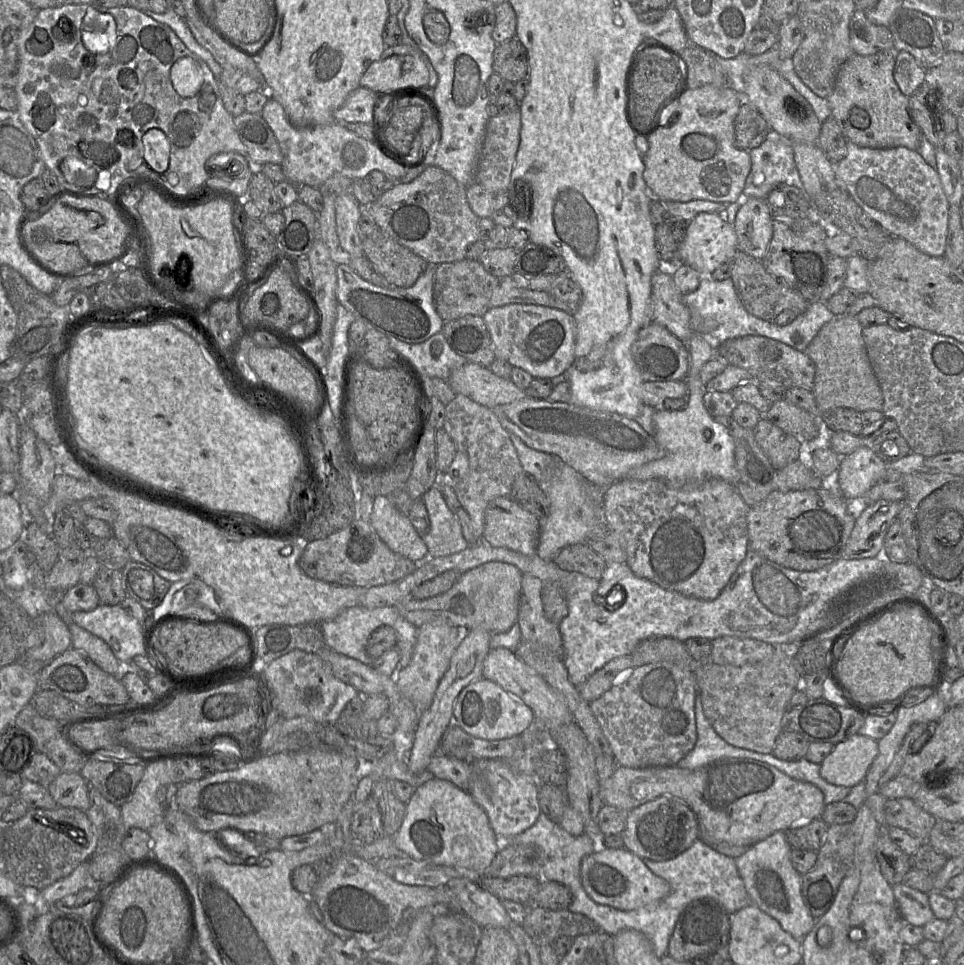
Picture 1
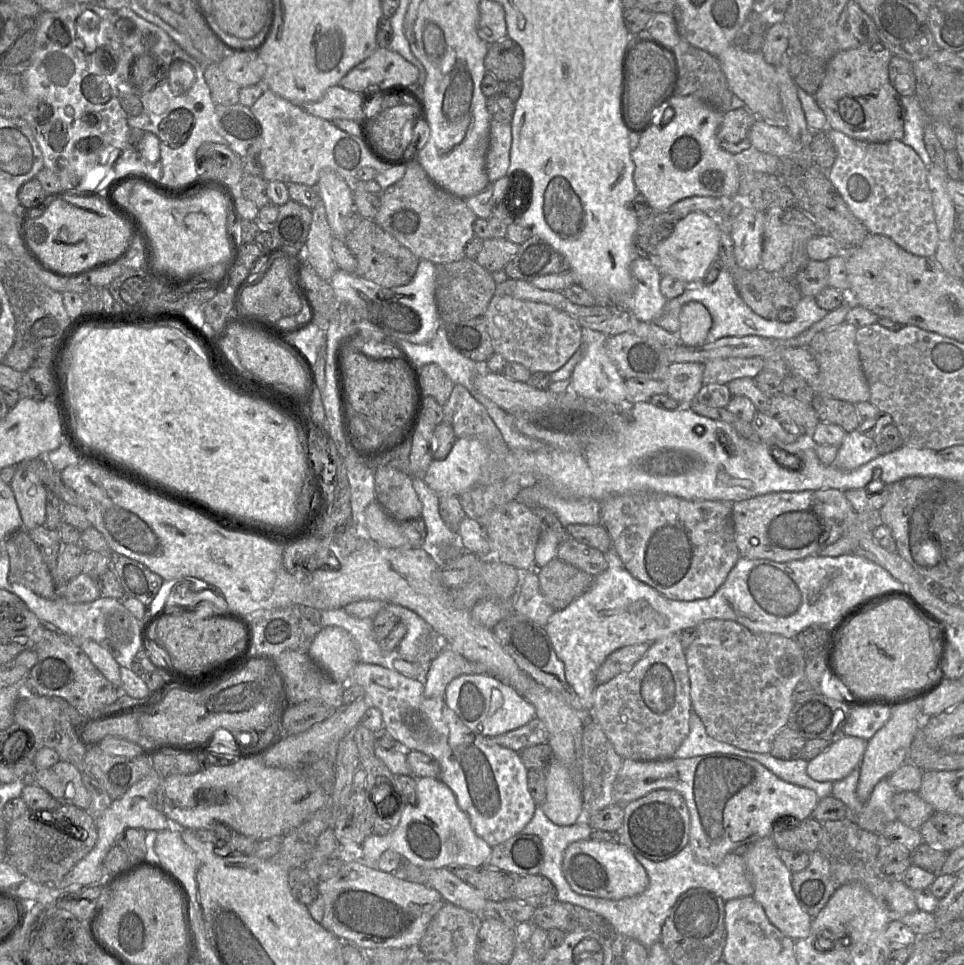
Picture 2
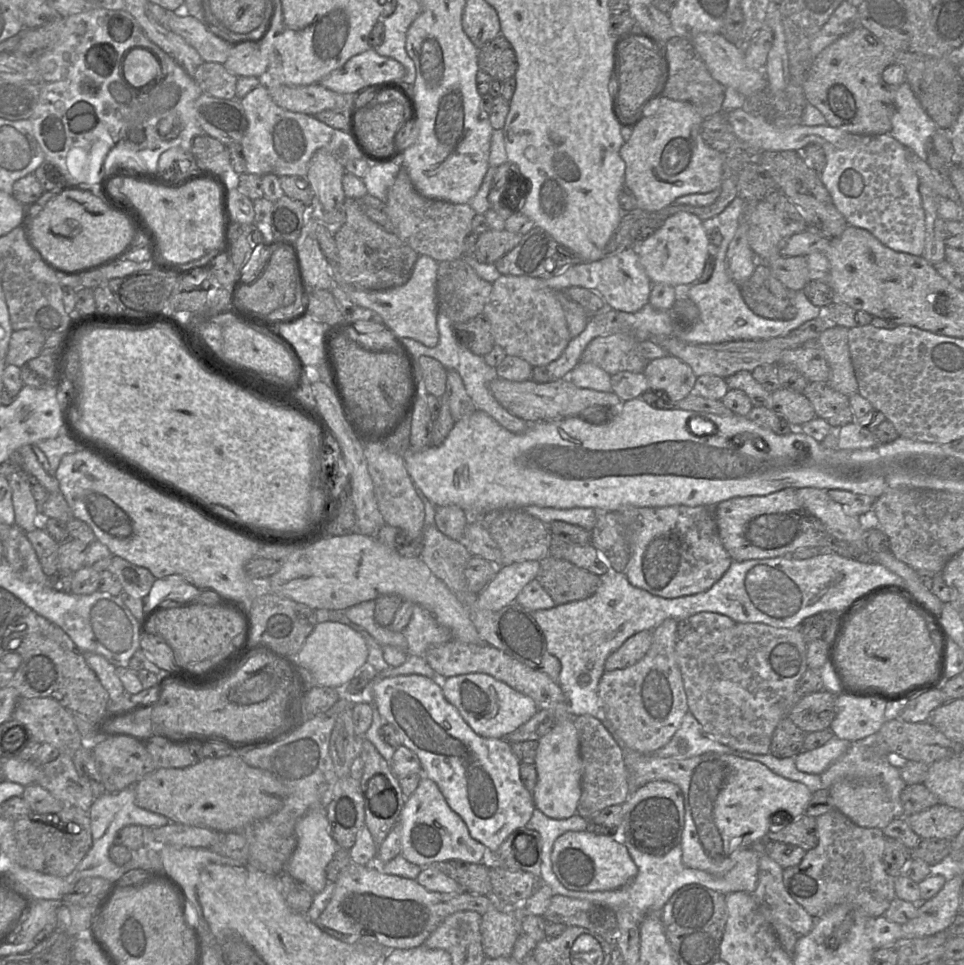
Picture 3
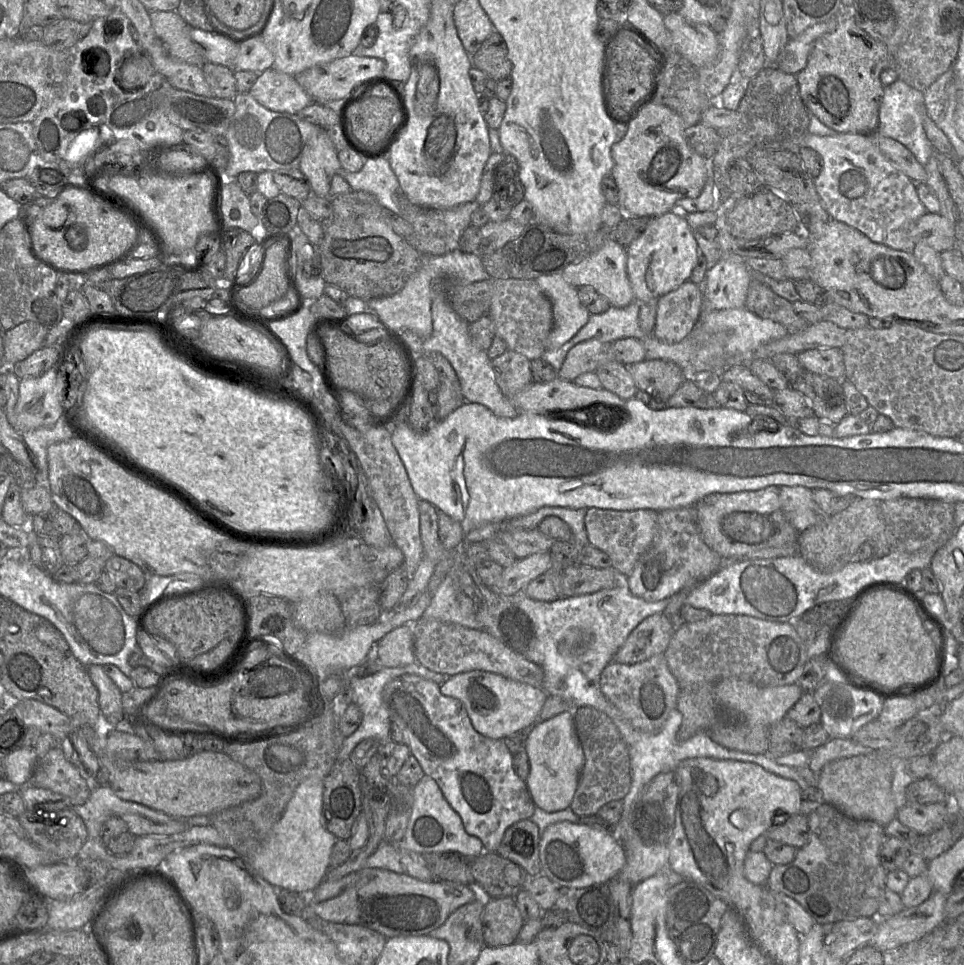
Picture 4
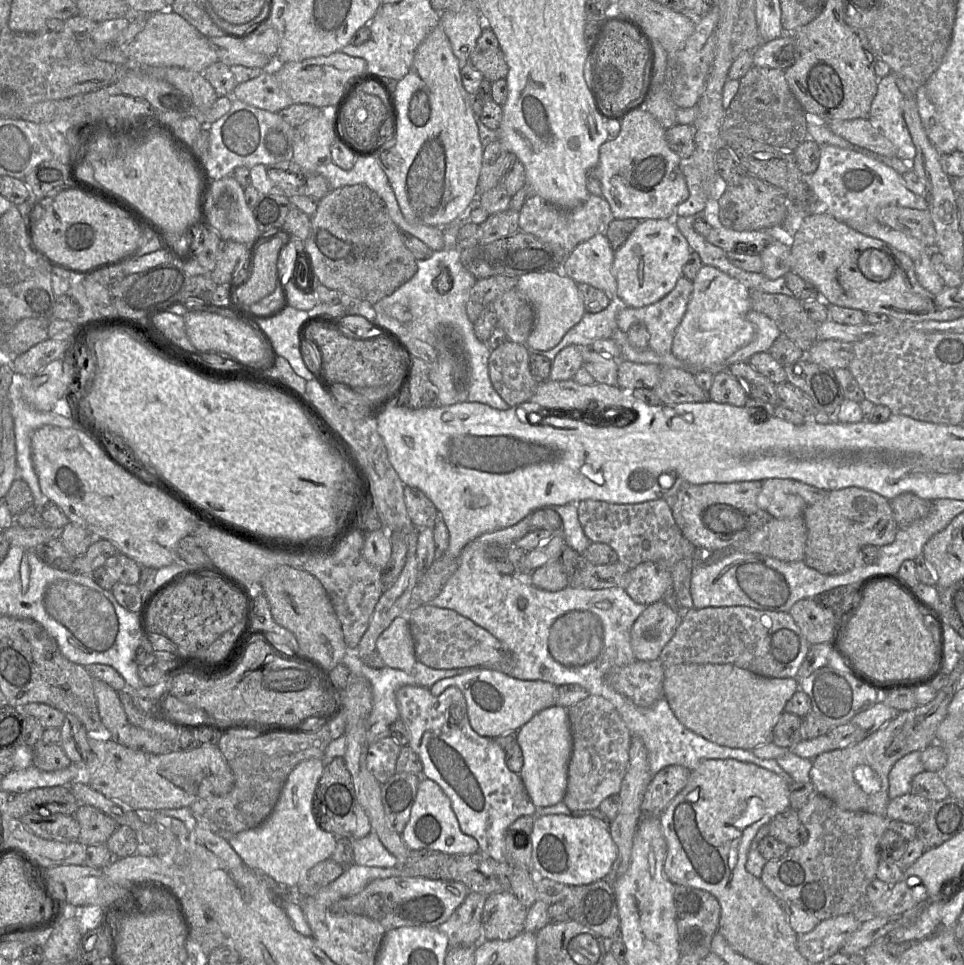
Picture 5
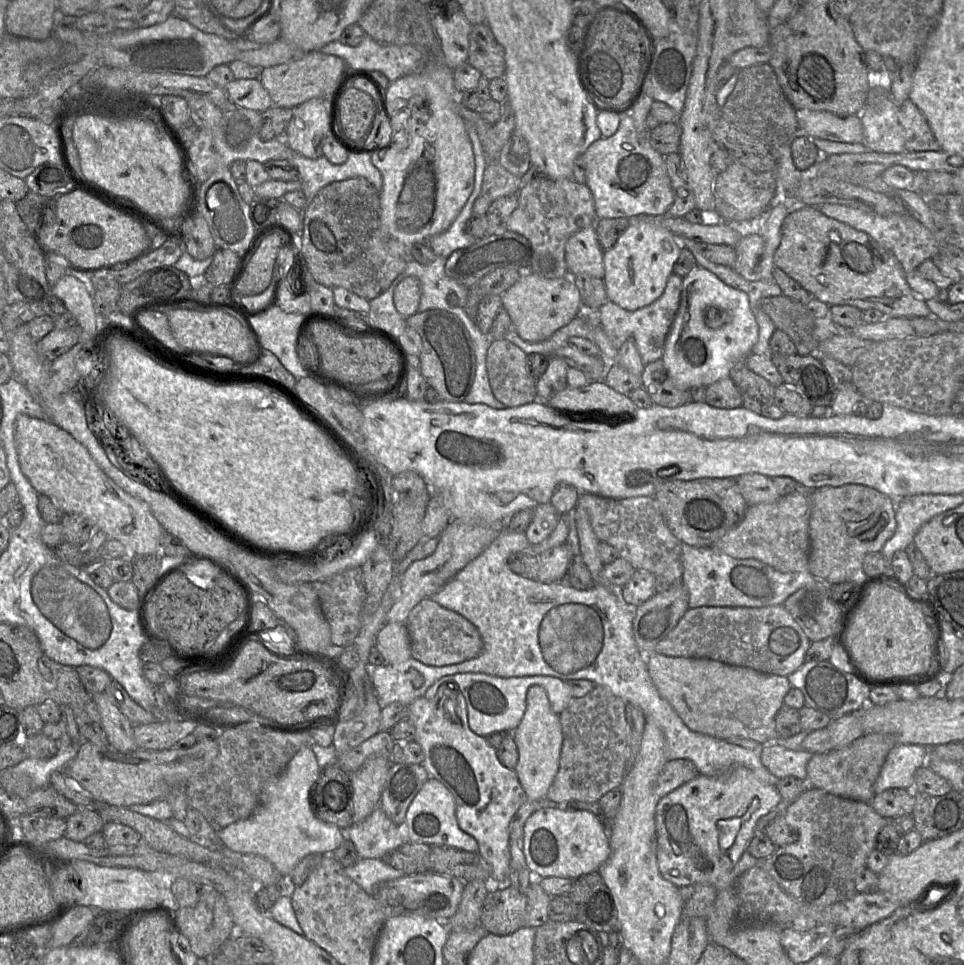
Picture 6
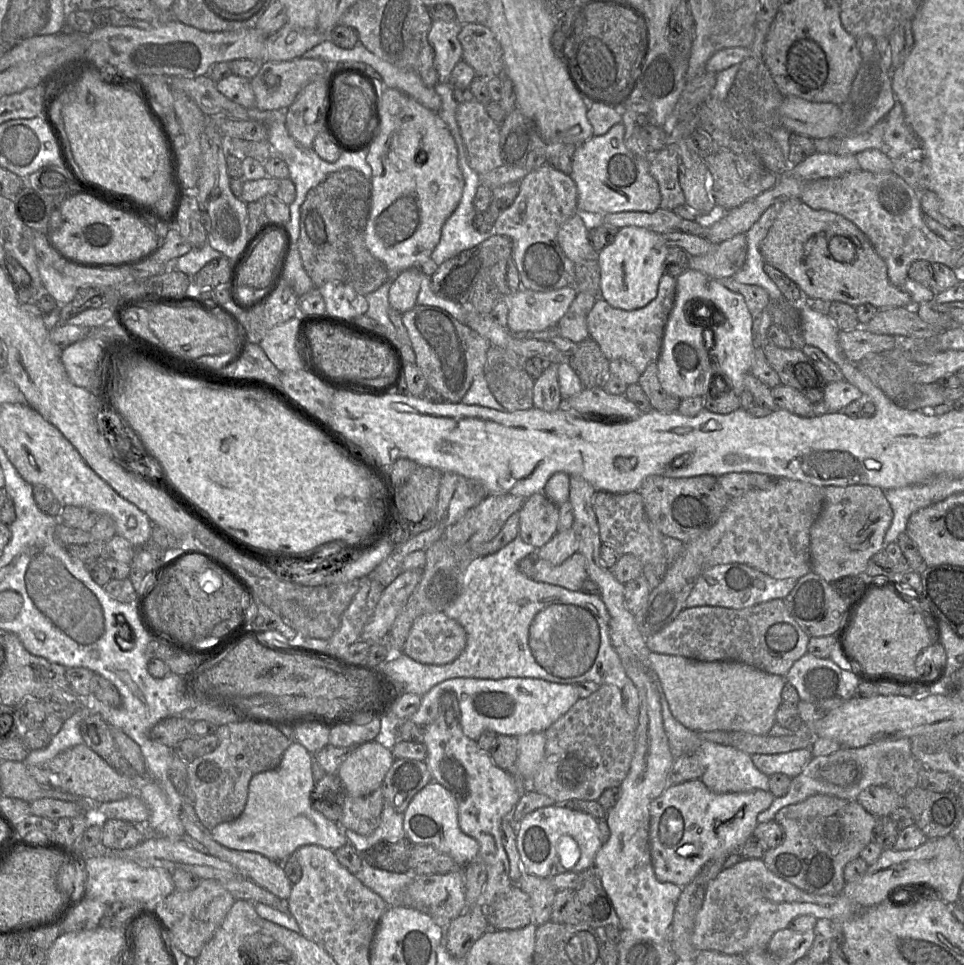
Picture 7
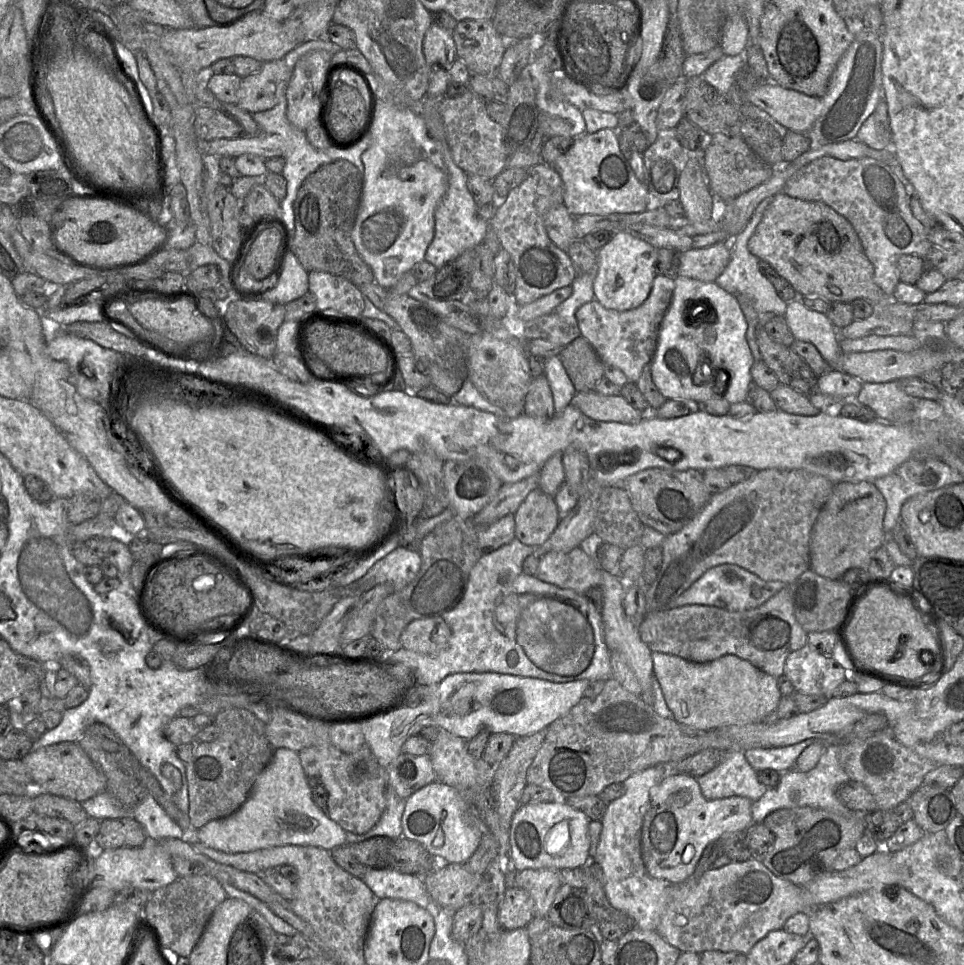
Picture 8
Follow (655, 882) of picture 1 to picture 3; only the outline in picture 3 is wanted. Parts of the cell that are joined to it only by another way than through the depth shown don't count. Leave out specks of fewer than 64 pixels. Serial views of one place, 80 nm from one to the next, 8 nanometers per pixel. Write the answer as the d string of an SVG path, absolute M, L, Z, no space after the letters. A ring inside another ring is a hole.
M568 831L559 836L551 852L552 869L561 884L574 891L618 889L635 878L638 868L620 839L586 831Z

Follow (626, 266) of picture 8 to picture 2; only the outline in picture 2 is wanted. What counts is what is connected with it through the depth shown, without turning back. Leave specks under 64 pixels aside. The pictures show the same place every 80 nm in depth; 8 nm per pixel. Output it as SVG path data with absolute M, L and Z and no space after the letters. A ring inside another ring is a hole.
M692 212L679 220L672 234L657 245L651 262L662 276L670 275L687 284L703 281L708 268L719 257L721 232L715 217L705 212Z

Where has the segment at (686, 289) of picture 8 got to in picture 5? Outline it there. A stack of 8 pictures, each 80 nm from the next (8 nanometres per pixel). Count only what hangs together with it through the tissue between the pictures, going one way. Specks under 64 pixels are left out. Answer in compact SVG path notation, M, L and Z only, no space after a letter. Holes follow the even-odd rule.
M709 265L701 267L692 283L691 298L670 352L686 367L705 371L724 363L754 338L755 328L747 318L751 310L750 291L737 279Z

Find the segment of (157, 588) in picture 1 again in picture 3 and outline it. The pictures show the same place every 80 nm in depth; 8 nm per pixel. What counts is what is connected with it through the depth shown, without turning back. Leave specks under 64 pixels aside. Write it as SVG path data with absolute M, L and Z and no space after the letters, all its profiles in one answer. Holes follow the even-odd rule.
M116 555L113 556L108 570L117 577L124 591L141 599L149 594L156 580L148 569Z

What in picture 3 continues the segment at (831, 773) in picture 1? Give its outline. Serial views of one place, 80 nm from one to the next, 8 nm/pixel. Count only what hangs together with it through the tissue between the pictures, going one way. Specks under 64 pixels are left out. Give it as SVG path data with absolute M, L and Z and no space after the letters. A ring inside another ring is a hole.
M833 737L821 747L809 751L803 750L796 755L794 757L796 767L801 772L820 775L843 756L850 746L850 741Z

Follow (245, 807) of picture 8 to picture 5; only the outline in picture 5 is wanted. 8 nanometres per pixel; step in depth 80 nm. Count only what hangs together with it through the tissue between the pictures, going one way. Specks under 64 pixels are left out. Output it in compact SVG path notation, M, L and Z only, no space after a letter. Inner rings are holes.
M321 759L300 762L289 774L268 818L259 826L242 831L228 840L251 870L269 876L279 884L295 887L309 869L331 858L337 837L323 830L313 814L313 800L323 769Z

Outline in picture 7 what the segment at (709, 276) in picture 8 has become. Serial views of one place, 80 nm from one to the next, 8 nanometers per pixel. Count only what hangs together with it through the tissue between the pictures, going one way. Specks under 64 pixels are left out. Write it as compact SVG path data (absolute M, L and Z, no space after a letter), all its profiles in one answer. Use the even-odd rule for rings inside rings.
M745 234L715 244L707 254L689 259L689 268L700 271L714 279L733 277L746 262L748 242Z

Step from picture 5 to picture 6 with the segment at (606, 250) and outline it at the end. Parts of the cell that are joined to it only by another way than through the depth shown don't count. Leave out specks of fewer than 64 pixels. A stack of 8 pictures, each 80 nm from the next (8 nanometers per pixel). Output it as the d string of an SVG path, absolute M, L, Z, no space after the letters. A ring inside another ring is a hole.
M593 227L573 234L565 245L565 260L569 274L586 274L603 280L603 253Z

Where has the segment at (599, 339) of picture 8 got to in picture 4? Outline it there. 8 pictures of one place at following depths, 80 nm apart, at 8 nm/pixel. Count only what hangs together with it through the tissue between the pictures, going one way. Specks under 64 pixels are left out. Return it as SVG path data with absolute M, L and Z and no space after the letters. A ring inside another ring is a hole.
M690 280L658 298L652 335L665 343L683 340L693 329L703 307L701 287Z

